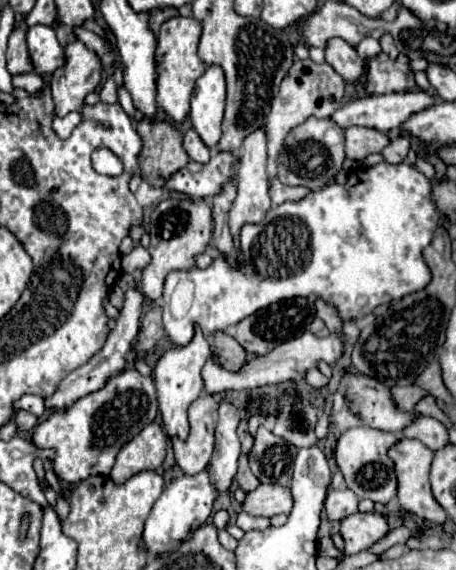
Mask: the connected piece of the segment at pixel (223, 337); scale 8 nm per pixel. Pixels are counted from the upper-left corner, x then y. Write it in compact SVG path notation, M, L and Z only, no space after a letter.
M215 331L211 351L219 355L219 361L229 371L237 371L245 363L245 349L225 331Z

